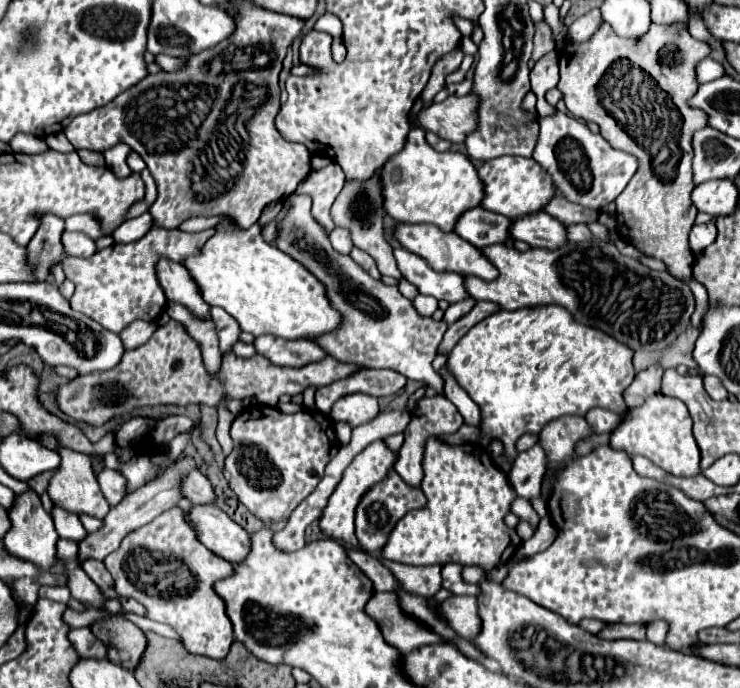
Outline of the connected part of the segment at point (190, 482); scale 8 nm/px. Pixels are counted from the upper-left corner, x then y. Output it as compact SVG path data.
M190 472L182 482L182 492L194 504L214 504L214 486L210 480L200 472Z

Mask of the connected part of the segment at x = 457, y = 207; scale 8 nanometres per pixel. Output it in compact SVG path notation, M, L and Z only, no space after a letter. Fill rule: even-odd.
M412 128L406 146L382 168L386 212L404 224L434 224L442 232L454 232L458 216L466 208L478 208L484 200L484 184L466 154L436 152L426 144L425 130Z

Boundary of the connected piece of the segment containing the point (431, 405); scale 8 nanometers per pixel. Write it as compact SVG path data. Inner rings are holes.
M434 396L434 398L420 398L416 404L416 410L412 412L412 420L408 424L408 428L404 430L406 440L400 448L400 458L394 466L394 470L402 476L402 480L406 484L410 484L412 488L418 488L422 482L422 474L414 474L414 460L422 460L422 448L424 448L424 440L428 436L444 436L444 434L454 434L460 430L460 426L464 424L458 408L454 408L454 404L450 400L446 400L444 396Z

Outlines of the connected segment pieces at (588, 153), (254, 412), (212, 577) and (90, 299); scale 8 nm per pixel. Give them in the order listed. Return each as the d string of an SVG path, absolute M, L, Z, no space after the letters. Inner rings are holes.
M556 110L554 116L538 118L538 124L540 136L532 158L552 176L556 188L570 202L600 210L602 206L616 200L638 168L634 156L610 148L610 144L600 134L592 134L588 126L574 116Z
M250 404L232 422L234 450L226 458L224 476L238 500L262 522L288 520L294 508L316 490L330 456L336 452L334 422L320 412L284 414L276 408Z
M180 508L162 512L150 524L130 532L120 548L106 556L104 566L114 578L118 596L128 596L146 606L148 618L172 626L188 652L204 654L222 660L234 642L230 618L226 616L224 600L214 592L214 584L234 572L228 560L214 556L204 544L200 544L186 526ZM154 554L168 554L166 562L154 562ZM154 568L160 568L160 576L154 576ZM188 568L188 576L184 570Z
M152 226L146 236L130 244L112 244L104 250L98 250L90 258L66 258L62 262L64 274L70 282L76 284L76 292L70 298L70 306L76 312L90 316L100 322L106 330L122 332L134 320L156 322L166 310L166 296L158 284L156 264L162 258L184 264L186 258L196 256L202 250L202 244L214 234L216 228L204 232L182 232Z

